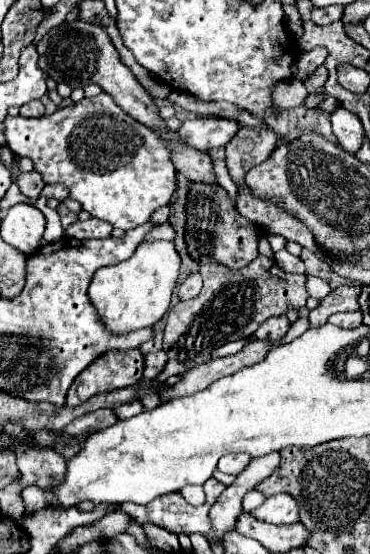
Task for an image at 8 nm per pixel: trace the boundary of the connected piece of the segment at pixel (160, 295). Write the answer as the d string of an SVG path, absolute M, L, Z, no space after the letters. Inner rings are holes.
M143 241L133 257L117 265L99 269L89 285L89 299L97 307L101 319L113 333L129 333L133 329L155 325L171 303L173 289L181 275L181 255L173 241Z

